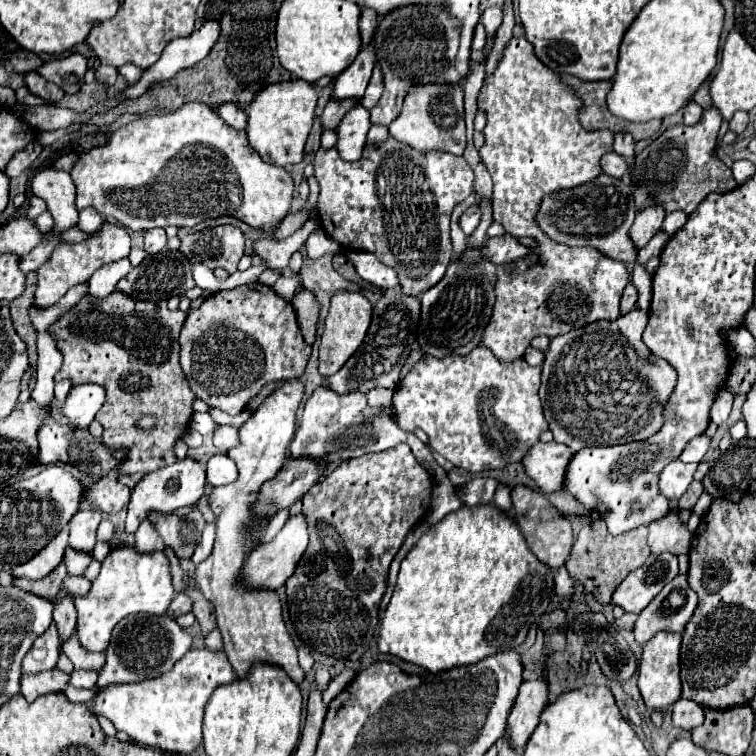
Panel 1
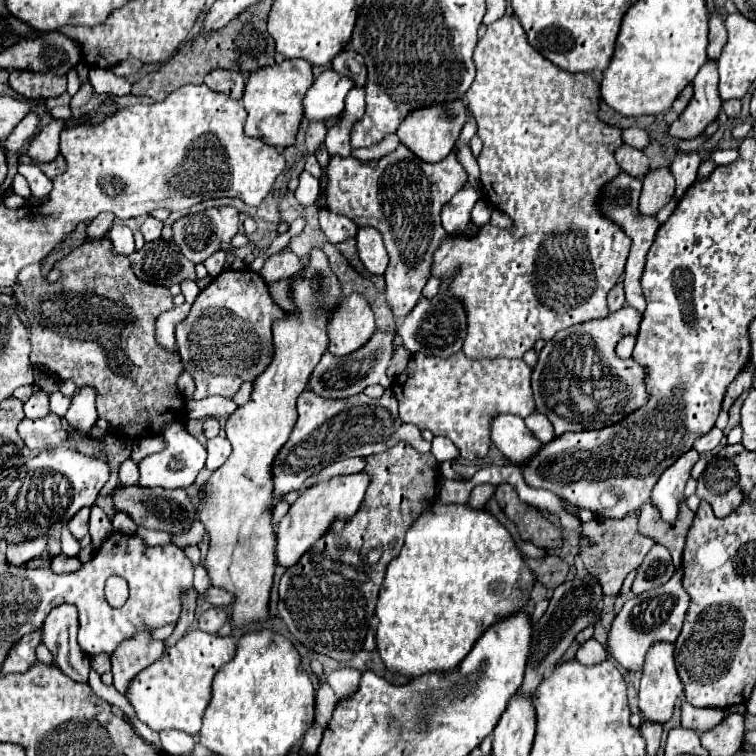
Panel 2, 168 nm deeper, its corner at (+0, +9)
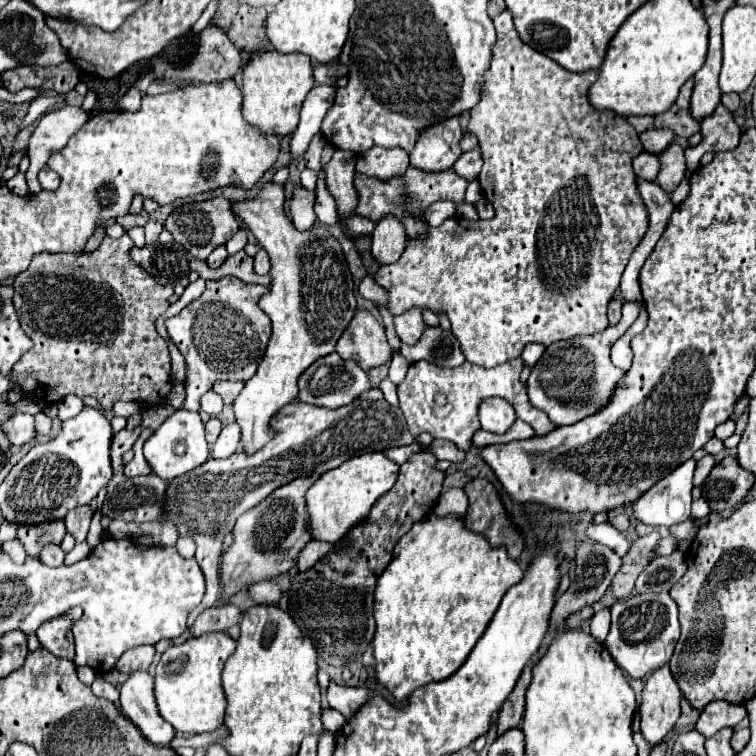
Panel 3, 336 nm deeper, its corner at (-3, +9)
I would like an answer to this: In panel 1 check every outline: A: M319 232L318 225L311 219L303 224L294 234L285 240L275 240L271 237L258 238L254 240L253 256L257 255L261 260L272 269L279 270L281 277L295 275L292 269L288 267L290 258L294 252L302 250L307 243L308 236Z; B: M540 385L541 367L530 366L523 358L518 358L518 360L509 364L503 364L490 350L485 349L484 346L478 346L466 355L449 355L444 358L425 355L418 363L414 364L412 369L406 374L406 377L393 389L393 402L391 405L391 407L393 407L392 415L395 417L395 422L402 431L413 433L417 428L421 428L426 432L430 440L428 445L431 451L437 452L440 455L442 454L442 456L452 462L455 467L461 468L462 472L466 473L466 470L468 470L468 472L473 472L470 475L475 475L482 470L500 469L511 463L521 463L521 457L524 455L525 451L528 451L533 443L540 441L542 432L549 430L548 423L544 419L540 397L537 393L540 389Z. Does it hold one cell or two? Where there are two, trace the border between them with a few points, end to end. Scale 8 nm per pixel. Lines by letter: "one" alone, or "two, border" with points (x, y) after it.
A: one
B: one

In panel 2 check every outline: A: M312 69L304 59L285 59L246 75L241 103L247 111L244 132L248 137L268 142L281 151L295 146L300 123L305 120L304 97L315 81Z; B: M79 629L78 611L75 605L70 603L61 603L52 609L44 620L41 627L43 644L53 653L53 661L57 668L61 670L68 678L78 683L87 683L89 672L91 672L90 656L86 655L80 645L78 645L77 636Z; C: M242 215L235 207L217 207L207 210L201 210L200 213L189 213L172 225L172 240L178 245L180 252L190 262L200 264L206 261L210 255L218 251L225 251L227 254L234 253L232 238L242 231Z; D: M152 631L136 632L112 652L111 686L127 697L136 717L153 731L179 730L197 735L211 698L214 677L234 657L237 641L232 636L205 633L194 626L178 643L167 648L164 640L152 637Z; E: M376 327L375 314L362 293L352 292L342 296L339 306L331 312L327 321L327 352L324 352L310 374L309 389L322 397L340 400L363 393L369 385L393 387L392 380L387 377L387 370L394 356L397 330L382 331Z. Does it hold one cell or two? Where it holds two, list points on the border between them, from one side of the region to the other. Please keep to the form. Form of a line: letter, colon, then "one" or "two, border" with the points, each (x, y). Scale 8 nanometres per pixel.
A: one
B: one
C: one
D: two, border (167, 648), (129, 681), (125, 694)
E: two, border (376, 328), (369, 339), (352, 352), (342, 356), (336, 356), (327, 352)

